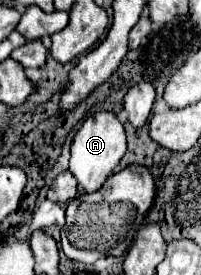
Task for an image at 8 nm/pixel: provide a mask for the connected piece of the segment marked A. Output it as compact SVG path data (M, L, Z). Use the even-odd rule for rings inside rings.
M96 111L90 115L72 141L72 157L70 157L70 173L78 179L80 187L86 193L94 193L104 185L108 175L112 175L114 167L120 163L126 153L126 133L114 111Z

